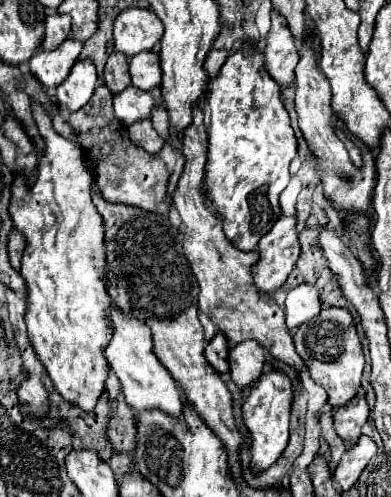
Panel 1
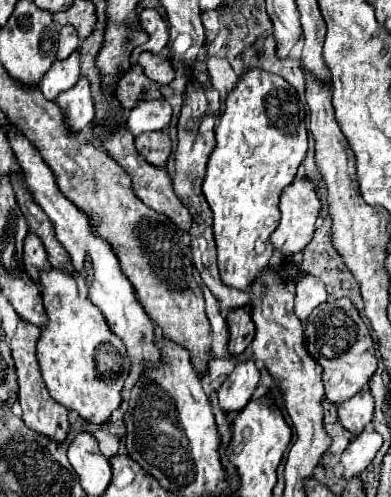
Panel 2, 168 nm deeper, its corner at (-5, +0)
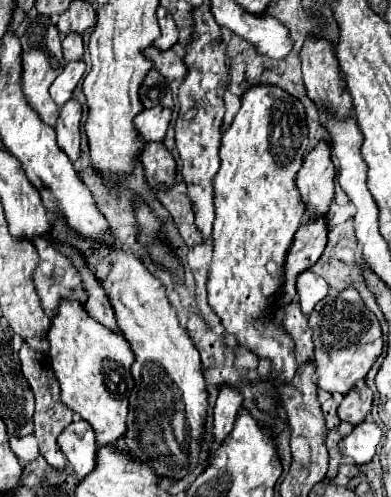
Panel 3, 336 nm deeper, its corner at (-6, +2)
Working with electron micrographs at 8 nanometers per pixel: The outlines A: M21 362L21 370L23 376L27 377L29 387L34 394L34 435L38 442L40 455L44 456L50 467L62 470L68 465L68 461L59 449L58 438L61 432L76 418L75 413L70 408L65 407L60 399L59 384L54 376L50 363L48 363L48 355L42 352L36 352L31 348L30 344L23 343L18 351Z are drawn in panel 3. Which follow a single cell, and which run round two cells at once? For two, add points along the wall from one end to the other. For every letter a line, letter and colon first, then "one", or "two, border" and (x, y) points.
A: one

